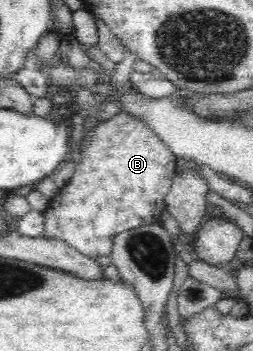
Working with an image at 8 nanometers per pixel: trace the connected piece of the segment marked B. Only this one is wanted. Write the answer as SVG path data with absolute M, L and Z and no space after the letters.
M121 112L111 119L103 121L95 127L95 131L91 131L88 135L84 135L82 139L82 160L80 164L75 165L74 173L69 182L55 193L49 200L49 207L45 211L45 231L43 236L51 239L63 240L69 246L75 248L78 252L83 253L90 258L100 256L109 256L113 245L113 238L117 234L121 234L128 229L137 229L141 225L149 225L151 223L160 222L163 211L166 211L165 195L171 191L173 176L176 174L177 163L176 155L165 145L165 142L143 121L135 118L126 112Z

